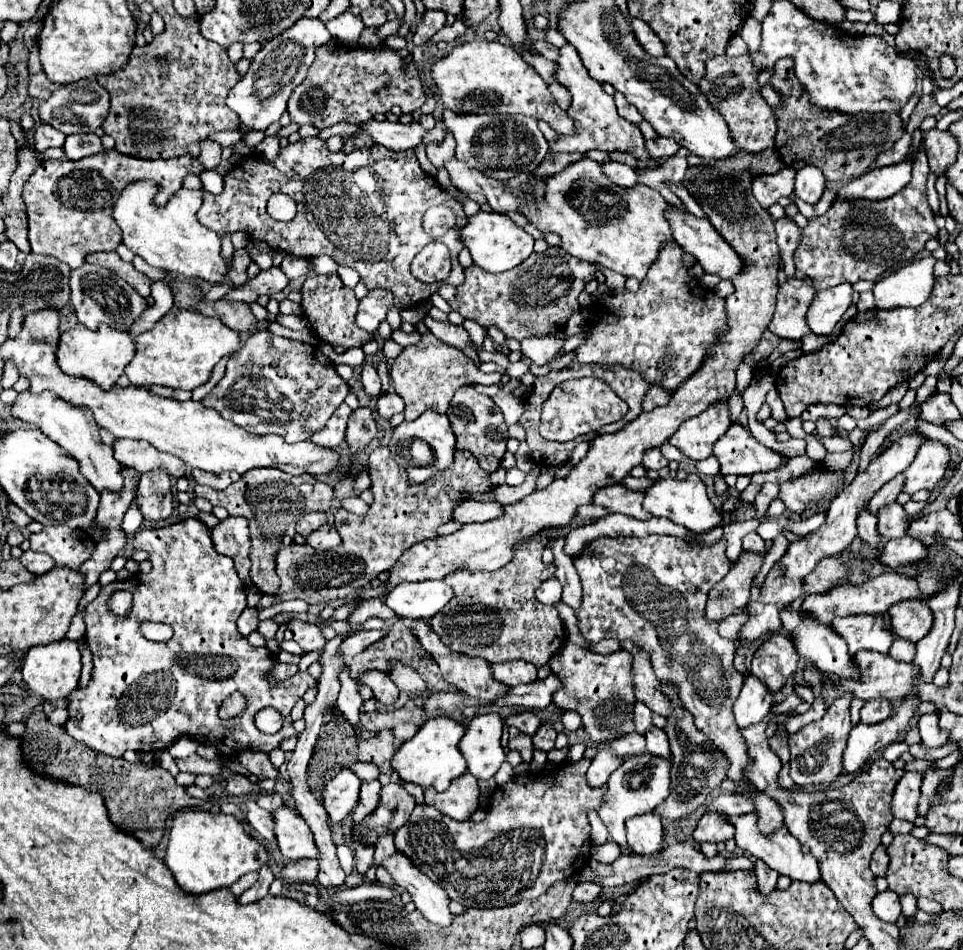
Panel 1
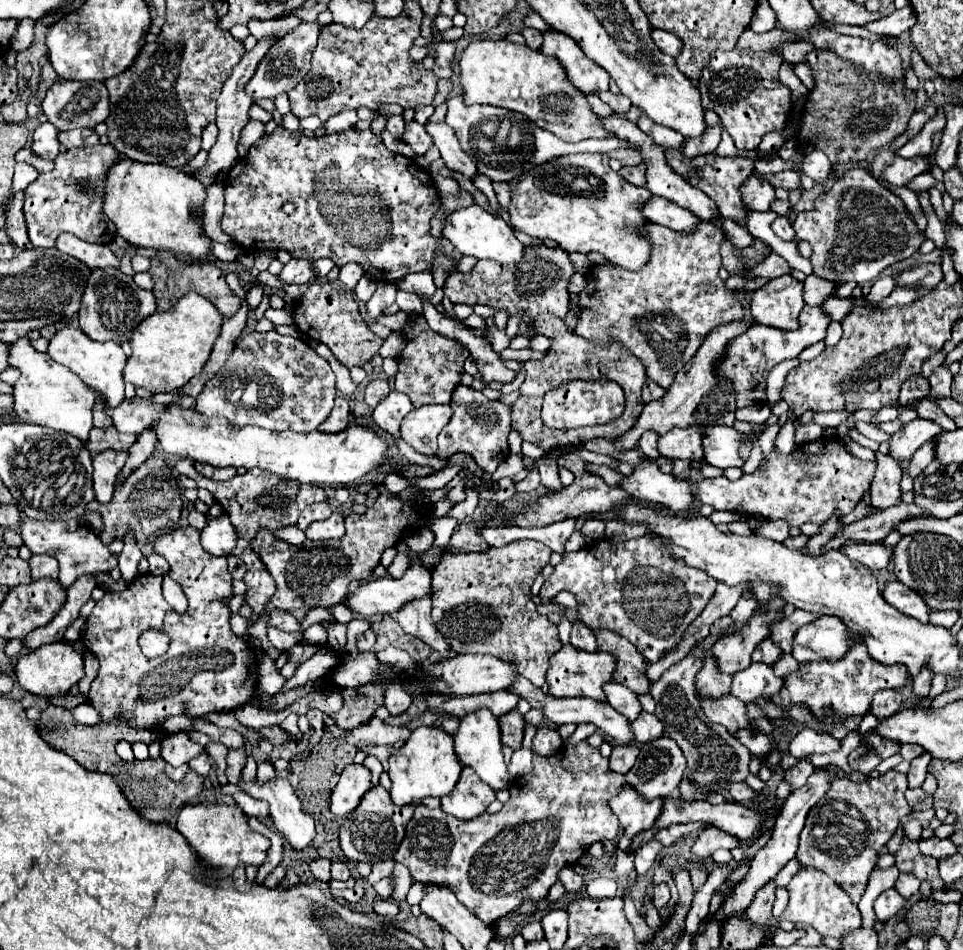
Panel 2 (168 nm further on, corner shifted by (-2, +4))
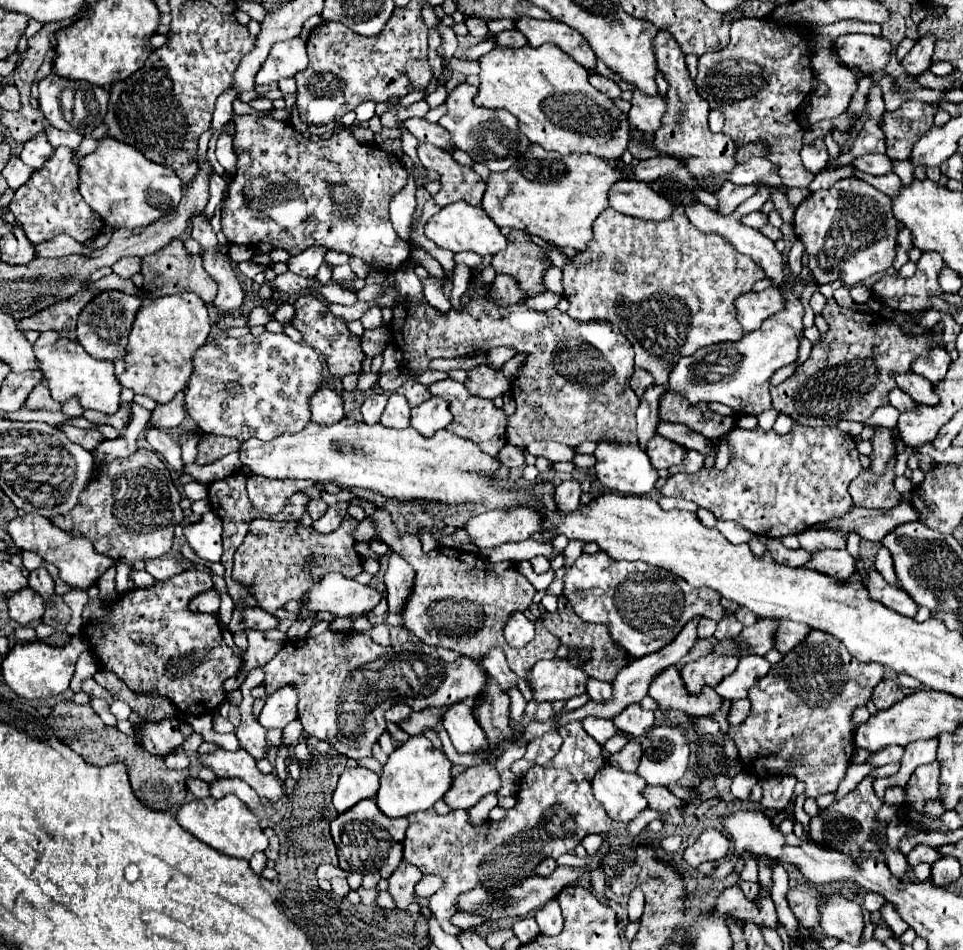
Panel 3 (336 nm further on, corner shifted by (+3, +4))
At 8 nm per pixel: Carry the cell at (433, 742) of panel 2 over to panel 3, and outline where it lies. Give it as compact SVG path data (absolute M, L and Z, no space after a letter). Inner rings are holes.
M414 735L402 747L398 747L382 767L376 803L386 817L408 817L410 813L430 809L438 799L444 797L444 793L450 789L450 783L452 763L448 757L442 751L434 749L426 737Z

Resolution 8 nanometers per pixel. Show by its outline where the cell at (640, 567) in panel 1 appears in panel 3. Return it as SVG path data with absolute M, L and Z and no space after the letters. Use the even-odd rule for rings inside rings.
M602 551L582 555L574 567L566 569L564 583L564 597L576 615L582 621L608 625L614 641L638 659L670 643L690 619L700 615L718 621L724 615L720 597L712 589L692 589L680 577L664 575L664 569L646 563L612 561Z

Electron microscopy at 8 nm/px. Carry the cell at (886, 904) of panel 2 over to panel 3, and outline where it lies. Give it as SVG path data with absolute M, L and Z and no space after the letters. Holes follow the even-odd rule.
M868 893L868 895L864 897L864 909L868 909L870 913L878 911L884 903L886 903L886 899L884 899L882 895L878 895L878 893Z

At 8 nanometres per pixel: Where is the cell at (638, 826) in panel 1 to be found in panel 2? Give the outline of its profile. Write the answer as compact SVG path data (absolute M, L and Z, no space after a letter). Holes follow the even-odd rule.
M629 785L623 787L623 791L611 799L611 809L613 813L619 817L621 821L621 839L619 839L619 847L627 849L633 841L635 835L651 829L663 809L663 801L655 799L655 801L645 801L643 797L639 797L639 793L635 793L635 789L631 789Z

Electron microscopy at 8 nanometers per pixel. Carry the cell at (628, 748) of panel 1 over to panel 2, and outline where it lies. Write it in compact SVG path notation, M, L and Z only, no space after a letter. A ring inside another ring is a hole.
M523 677L523 681L517 681L509 687L511 691L515 691L519 697L523 697L525 701L529 701L531 707L537 707L545 713L545 717L555 723L555 725L565 725L565 723L593 723L607 739L611 739L615 745L631 745L635 743L635 733L631 733L631 721L627 717L623 717L621 713L617 713L611 705L607 703L599 703L599 701L593 701L593 699L587 699L587 697L551 697L551 695L545 695L539 687L531 685L531 681L527 681Z

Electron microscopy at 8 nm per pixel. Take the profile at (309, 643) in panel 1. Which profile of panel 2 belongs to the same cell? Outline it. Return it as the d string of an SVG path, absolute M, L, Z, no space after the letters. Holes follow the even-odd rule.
M271 611L271 619L269 619L269 625L273 627L279 627L281 631L291 631L291 633L299 633L301 631L301 621L287 613L287 611Z

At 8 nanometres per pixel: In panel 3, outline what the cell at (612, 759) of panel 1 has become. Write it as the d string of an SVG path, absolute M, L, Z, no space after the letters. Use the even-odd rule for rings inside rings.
M632 739L620 753L614 753L610 759L612 759L612 763L614 763L616 767L634 773L634 771L638 769L640 757L642 757L642 745Z

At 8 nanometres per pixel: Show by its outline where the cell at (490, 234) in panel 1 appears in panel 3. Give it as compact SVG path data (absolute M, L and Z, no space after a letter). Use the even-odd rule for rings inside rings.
M458 201L452 205L446 205L440 213L430 217L430 221L424 225L424 235L434 241L438 247L448 249L452 253L460 251L476 251L480 255L498 253L506 249L506 237L500 233L500 229L494 225L490 217L486 217L486 211L482 207L466 205L466 201Z

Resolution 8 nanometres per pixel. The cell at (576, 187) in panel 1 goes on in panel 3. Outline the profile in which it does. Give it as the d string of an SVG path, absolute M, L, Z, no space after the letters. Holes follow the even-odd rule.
M530 145L530 149L506 171L490 173L488 187L482 199L482 209L488 213L488 217L498 227L512 227L526 231L530 235L538 235L544 241L554 241L560 247L572 247L572 249L586 249L588 241L592 239L592 223L594 217L602 213L602 209L608 207L608 189L624 177L624 171L618 167L608 165L606 161L594 157L594 155L558 155L552 151L544 151L538 145Z

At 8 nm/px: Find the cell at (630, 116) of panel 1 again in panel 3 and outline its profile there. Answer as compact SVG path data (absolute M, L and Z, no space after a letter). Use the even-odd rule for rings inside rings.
M600 73L590 75L590 83L592 83L598 91L602 91L602 93L610 95L612 99L618 99L618 97L620 97L620 93L622 93L622 89L620 89L612 79L608 79L608 77L600 75Z

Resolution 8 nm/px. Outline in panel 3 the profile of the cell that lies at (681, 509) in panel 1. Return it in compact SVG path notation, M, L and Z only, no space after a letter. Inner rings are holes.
M600 441L596 451L596 477L598 481L608 487L610 491L624 493L624 495L648 495L654 489L658 471L650 465L650 459L646 451L636 443L636 445L618 445L618 441Z

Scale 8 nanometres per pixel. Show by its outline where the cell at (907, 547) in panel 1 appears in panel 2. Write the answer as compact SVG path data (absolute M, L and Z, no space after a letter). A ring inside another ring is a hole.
M853 543L853 545L847 545L847 547L841 547L841 551L863 563L865 567L873 569L873 571L879 571L879 569L885 569L891 561L891 549L889 545L885 543Z

